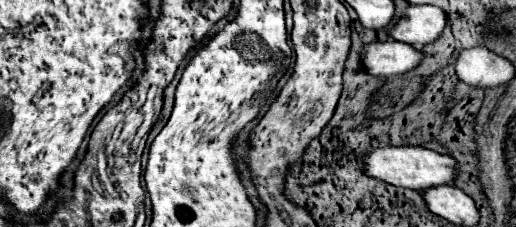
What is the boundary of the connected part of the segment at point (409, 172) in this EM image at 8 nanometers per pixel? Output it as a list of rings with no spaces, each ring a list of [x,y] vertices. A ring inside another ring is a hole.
[[[384,146],[368,152],[362,158],[362,172],[366,176],[384,180],[386,184],[392,184],[392,186],[410,188],[410,190],[426,190],[430,186],[452,184],[454,168],[456,168],[456,160],[452,156],[438,154],[426,148],[414,148],[414,146]]]

